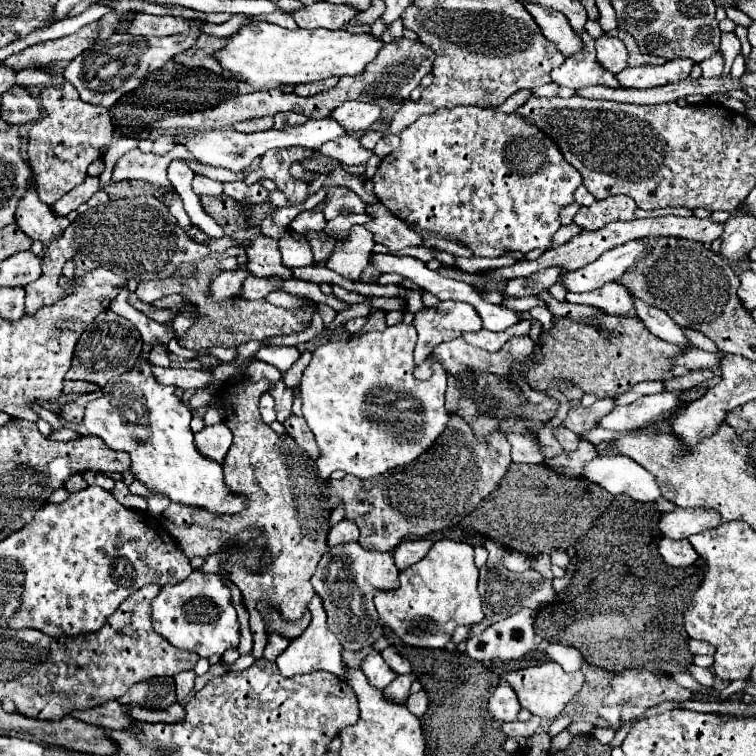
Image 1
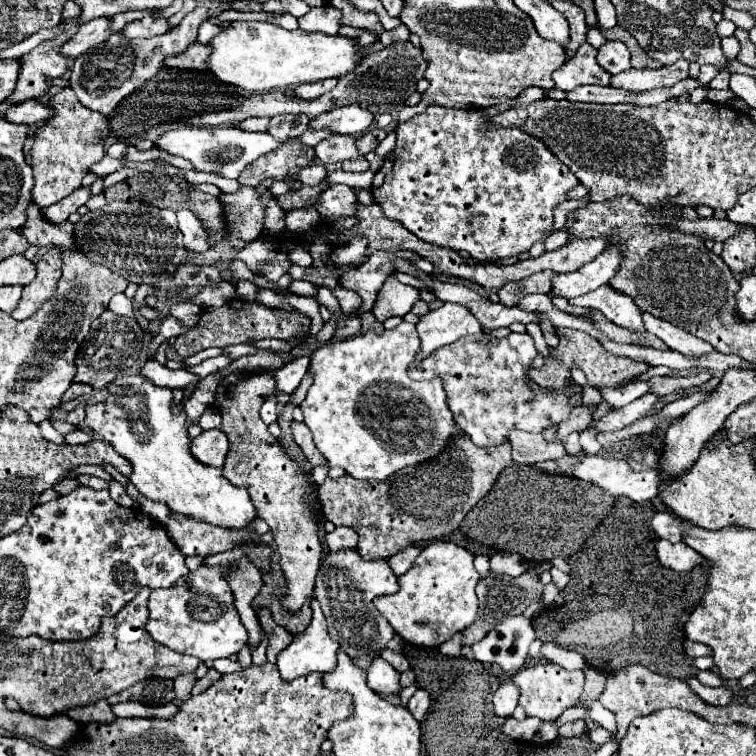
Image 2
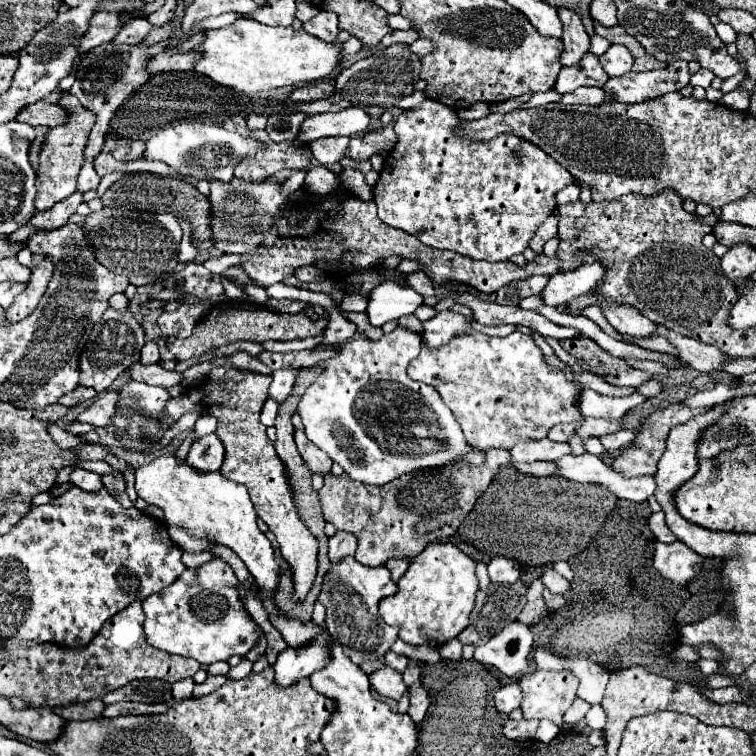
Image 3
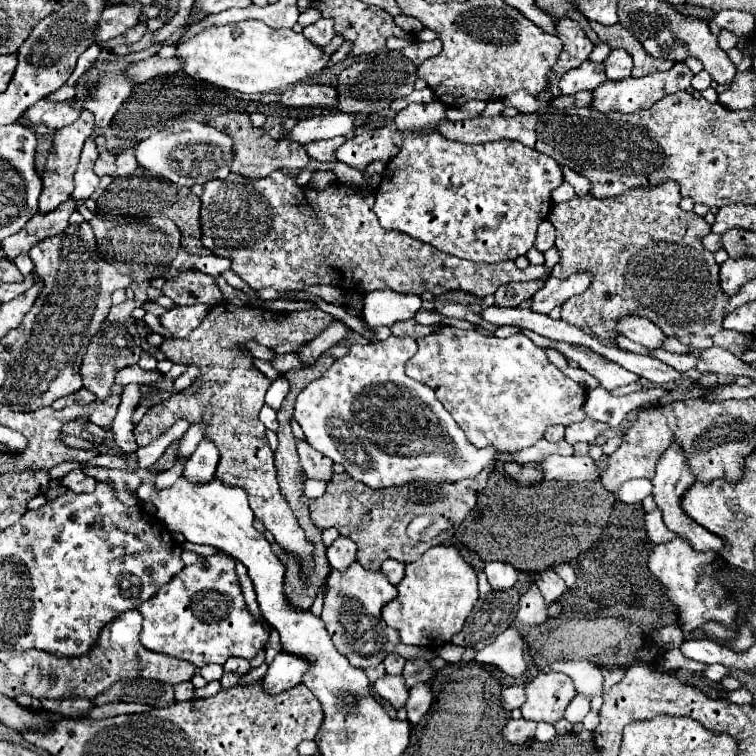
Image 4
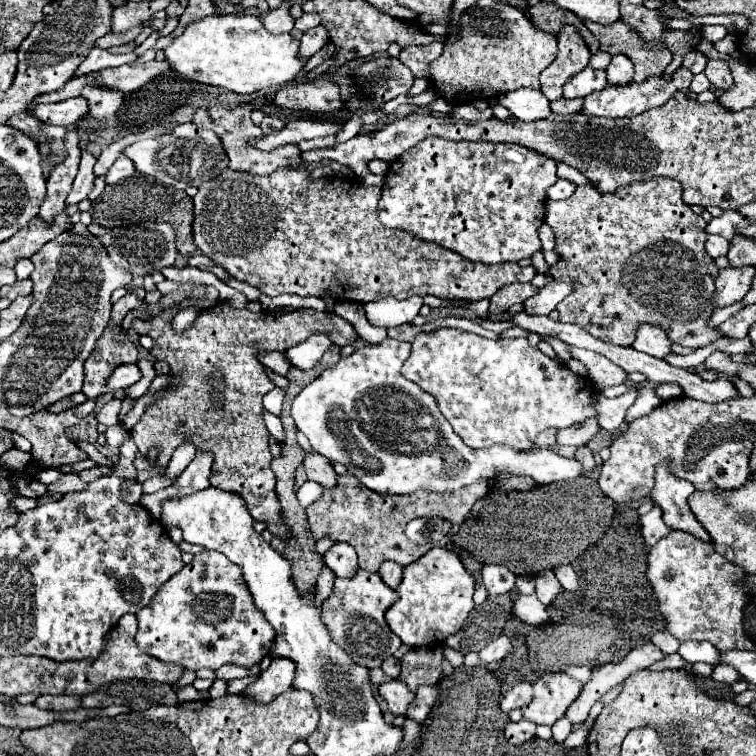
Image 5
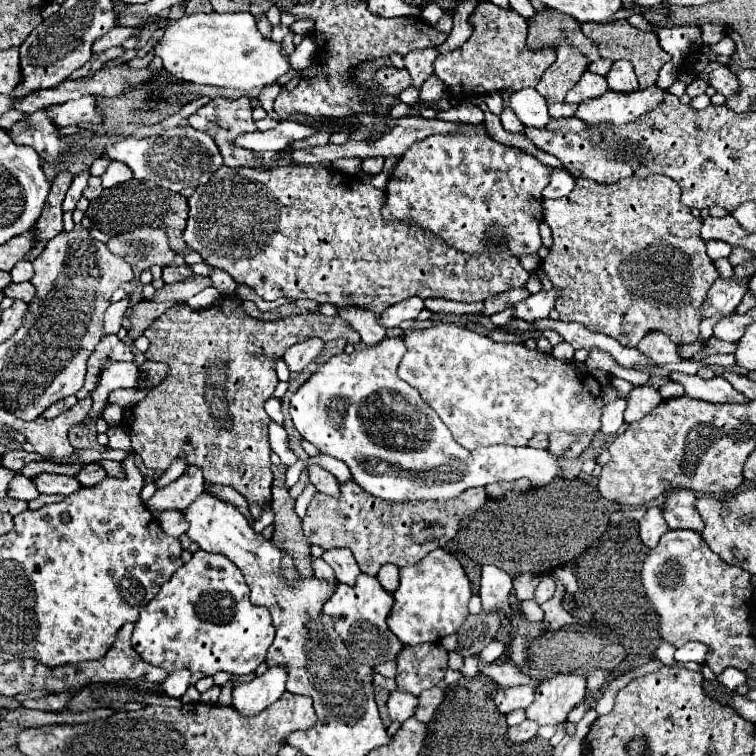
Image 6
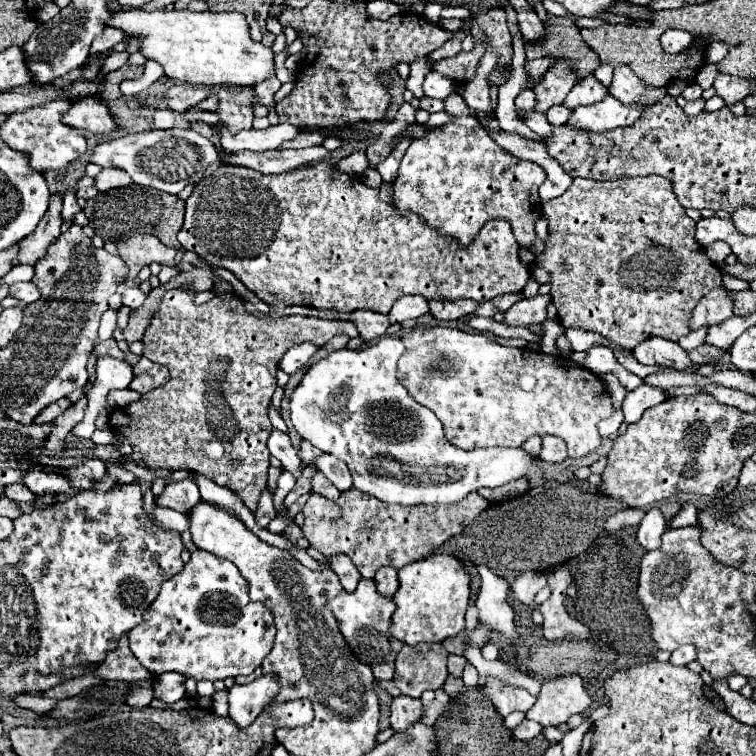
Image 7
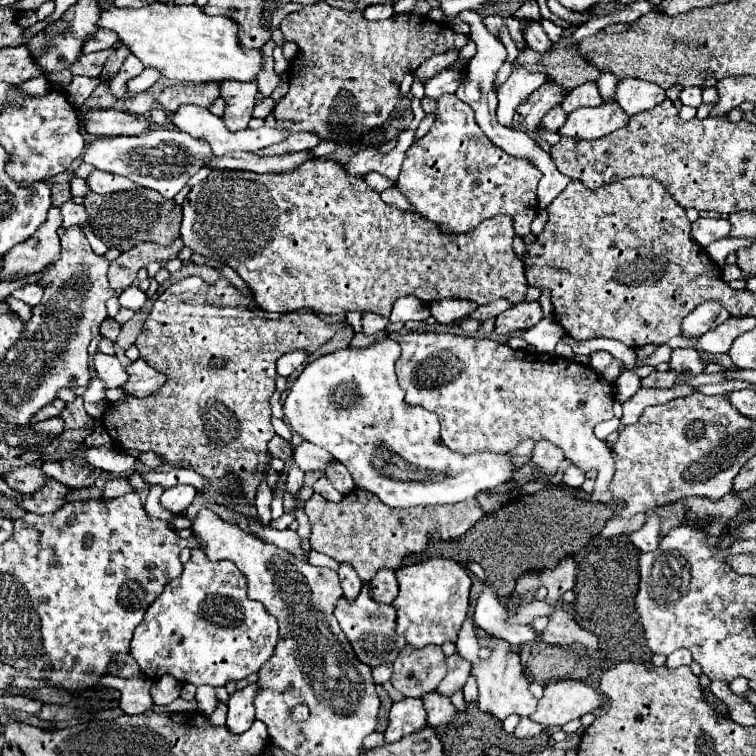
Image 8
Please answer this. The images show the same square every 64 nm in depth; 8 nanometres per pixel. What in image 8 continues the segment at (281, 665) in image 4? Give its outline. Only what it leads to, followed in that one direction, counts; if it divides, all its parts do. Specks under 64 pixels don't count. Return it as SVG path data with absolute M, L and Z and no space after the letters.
M248 684L242 690L236 690L230 698L228 698L228 720L226 726L240 734L244 730L248 730L254 722L254 698L260 694L260 684Z

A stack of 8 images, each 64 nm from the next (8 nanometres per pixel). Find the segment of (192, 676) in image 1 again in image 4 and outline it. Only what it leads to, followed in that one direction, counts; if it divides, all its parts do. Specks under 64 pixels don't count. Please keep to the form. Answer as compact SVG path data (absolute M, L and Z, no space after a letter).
M186 680L186 682L176 684L174 686L174 698L176 700L190 700L190 698L194 698L194 686L192 686L192 682Z

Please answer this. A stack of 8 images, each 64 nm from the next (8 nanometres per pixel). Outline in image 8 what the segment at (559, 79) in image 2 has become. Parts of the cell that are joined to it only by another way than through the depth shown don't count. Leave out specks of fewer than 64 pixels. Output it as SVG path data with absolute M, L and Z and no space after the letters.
M586 82L566 94L562 108L570 114L572 110L576 110L580 106L596 106L596 104L602 104L602 96L598 92L598 86L596 86L596 82Z

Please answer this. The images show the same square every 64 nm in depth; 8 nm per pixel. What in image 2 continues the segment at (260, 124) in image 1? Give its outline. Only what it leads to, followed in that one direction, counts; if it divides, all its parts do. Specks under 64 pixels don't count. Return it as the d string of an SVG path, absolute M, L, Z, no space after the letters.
M246 118L240 128L246 132L264 132L270 124L270 118Z

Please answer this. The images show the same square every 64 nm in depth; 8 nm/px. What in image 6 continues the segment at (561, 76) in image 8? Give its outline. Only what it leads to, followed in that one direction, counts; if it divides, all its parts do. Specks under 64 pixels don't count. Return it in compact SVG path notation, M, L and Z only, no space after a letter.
M544 8L536 12L528 24L528 40L532 40L532 48L536 48L536 44L552 44L552 48L556 48L564 38L568 38L572 46L576 46L580 52L586 52L590 62L596 62L600 58L596 44L582 34L580 22L572 16L566 16L552 8Z

